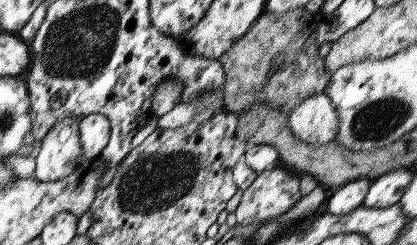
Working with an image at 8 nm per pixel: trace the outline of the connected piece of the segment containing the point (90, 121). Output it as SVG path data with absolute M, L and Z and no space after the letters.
M90 114L81 119L83 157L97 160L110 140L110 123L102 114Z

